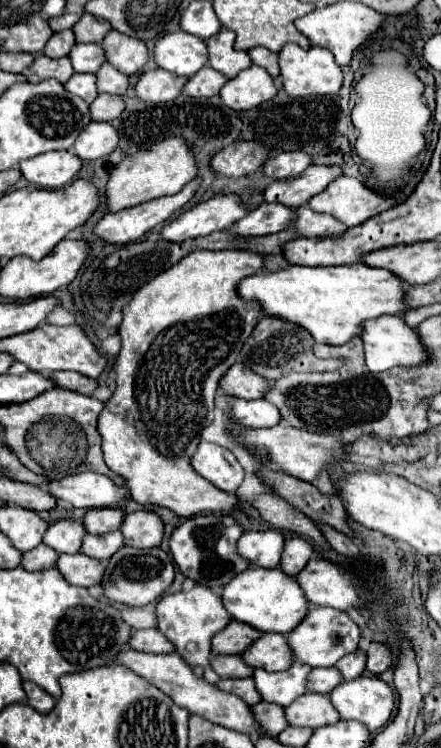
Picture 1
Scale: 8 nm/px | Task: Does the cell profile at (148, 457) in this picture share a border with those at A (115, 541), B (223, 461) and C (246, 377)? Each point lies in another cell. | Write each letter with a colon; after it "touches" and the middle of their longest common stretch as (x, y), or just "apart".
A: apart
B: touches (204, 476)
C: touches (224, 375)

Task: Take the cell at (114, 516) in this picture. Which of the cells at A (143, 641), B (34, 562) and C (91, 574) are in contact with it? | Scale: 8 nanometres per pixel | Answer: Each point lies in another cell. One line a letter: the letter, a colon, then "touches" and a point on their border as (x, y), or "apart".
A: apart
B: apart
C: apart

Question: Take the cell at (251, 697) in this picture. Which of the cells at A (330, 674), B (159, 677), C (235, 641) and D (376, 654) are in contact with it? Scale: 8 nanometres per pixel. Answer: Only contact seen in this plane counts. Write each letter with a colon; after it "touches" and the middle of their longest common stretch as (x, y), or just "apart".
A: apart
B: touches (232, 694)
C: apart
D: apart

